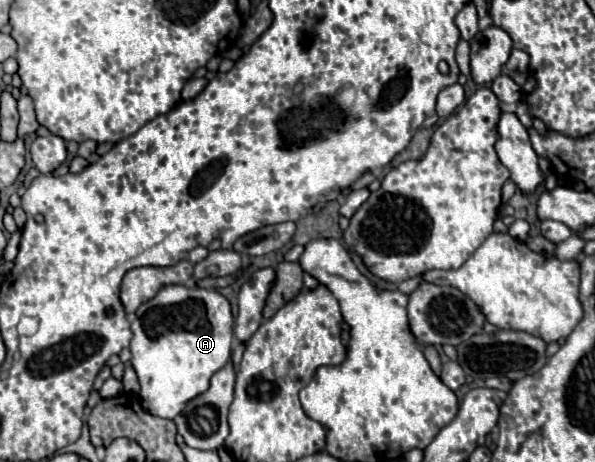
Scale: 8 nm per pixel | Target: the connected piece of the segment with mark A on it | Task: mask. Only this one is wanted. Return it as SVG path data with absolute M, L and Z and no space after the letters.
M166 285L154 299L142 303L132 321L132 341L130 341L130 351L132 351L132 367L140 379L140 397L142 397L142 407L150 411L152 415L164 417L164 419L174 419L188 401L192 401L196 395L204 393L210 385L210 377L222 369L230 361L230 349L232 349L232 313L230 313L230 303L224 295L220 295L214 289L190 289L184 285Z

